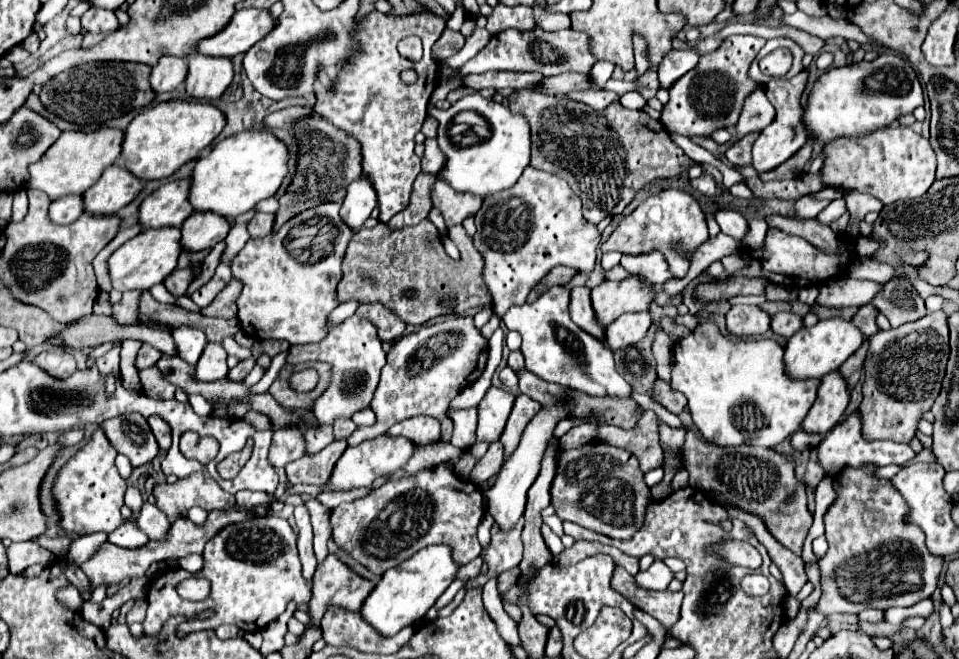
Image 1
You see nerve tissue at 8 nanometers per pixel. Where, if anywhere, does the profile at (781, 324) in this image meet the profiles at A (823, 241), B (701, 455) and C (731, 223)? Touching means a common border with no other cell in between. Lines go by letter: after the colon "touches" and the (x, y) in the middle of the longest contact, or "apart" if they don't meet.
A: apart
B: apart
C: apart

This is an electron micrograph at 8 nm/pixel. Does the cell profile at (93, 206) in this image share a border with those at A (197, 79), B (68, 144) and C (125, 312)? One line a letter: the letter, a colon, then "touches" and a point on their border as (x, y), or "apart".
A: apart
B: touches (100, 175)
C: apart

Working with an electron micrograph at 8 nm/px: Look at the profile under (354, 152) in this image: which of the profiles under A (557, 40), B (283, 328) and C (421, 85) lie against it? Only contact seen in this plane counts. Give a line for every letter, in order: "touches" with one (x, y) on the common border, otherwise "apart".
A: apart
B: touches (305, 210)
C: touches (350, 134)

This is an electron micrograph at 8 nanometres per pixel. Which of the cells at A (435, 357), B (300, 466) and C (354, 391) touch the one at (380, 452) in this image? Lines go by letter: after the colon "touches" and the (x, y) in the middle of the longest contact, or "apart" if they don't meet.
A: touches (366, 440)
B: touches (334, 464)
C: apart

